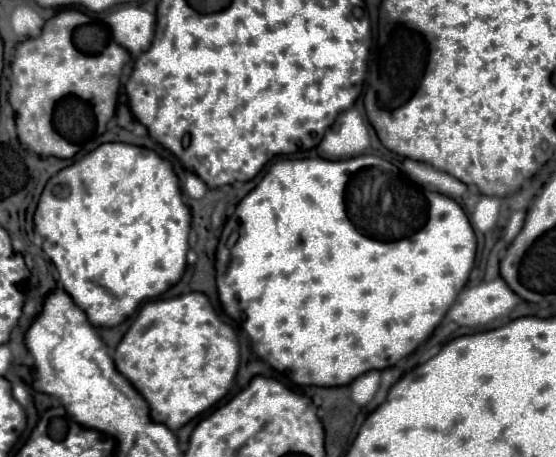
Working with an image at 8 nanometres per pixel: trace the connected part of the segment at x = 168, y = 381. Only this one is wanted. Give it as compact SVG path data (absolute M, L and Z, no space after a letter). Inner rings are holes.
M187 293L175 299L145 303L135 323L117 345L113 359L117 371L127 377L149 403L153 421L177 431L191 419L209 411L229 393L239 365L239 343L233 329L217 317L203 293Z

